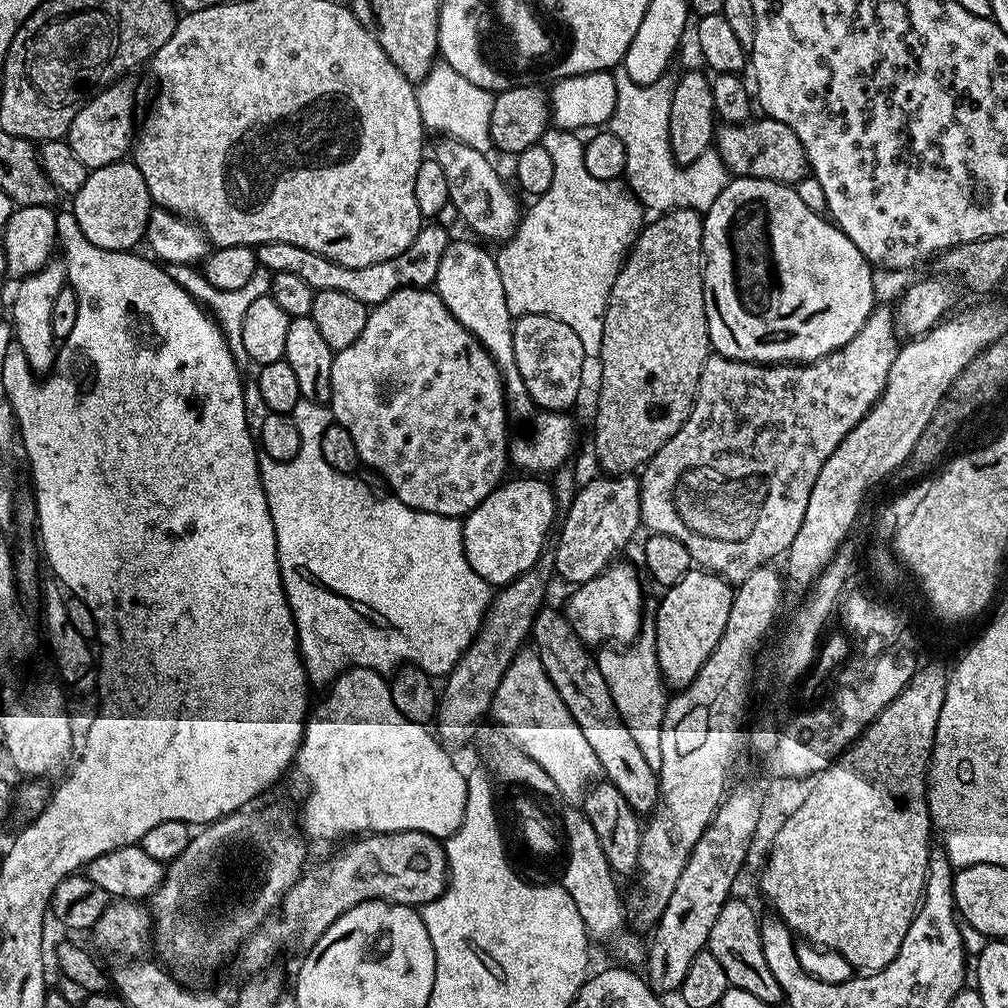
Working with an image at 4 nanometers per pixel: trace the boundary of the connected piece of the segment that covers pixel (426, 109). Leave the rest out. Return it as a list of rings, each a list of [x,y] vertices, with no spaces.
[[[433,64],[428,75],[415,85],[418,110],[422,114],[425,129],[432,128],[436,134],[466,142],[466,146],[474,146],[474,150],[488,154],[494,145],[490,138],[490,114],[492,113],[493,93],[479,88],[472,76],[458,74],[448,64]]]

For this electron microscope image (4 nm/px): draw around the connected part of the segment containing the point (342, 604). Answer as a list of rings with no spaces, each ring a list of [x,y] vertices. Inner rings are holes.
[[[309,400],[300,401],[295,404],[290,415],[295,429],[298,430],[300,453],[289,464],[274,462],[270,457],[261,455],[260,481],[266,494],[268,513],[274,522],[280,577],[284,583],[284,593],[296,623],[296,642],[300,649],[300,658],[304,661],[304,672],[308,675],[309,685],[313,689],[320,687],[323,689],[325,686],[331,685],[340,673],[348,671],[350,666],[369,668],[381,674],[388,674],[401,666],[411,665],[411,667],[422,669],[430,678],[447,677],[452,667],[460,660],[462,653],[471,646],[472,639],[480,629],[480,621],[484,619],[484,614],[487,612],[488,605],[494,595],[490,585],[474,571],[466,558],[463,523],[455,516],[443,516],[442,514],[430,514],[422,510],[414,510],[395,498],[376,500],[375,494],[368,492],[367,486],[362,481],[355,480],[357,478],[355,475],[334,470],[330,466],[330,462],[326,462],[326,458],[320,456],[322,434],[334,422],[333,412],[329,405],[314,403]],[[304,412],[308,416],[316,416],[312,420],[312,428],[310,425],[304,424]]]

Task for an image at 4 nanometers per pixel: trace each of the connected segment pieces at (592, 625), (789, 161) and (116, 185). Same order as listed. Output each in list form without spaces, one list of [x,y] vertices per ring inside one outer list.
[[[613,562],[590,582],[579,585],[568,600],[566,615],[579,640],[589,646],[604,644],[607,640],[632,642],[640,635],[645,615],[644,592],[640,589],[640,576],[632,564]]]
[[[753,118],[744,121],[742,124],[721,123],[717,127],[714,137],[714,148],[724,159],[724,165],[728,167],[729,173],[733,177],[749,176],[750,178],[773,180],[779,184],[794,186],[810,172],[806,150],[802,146],[802,142],[798,140],[798,134],[794,134],[794,130],[790,130],[790,126],[786,126],[777,120]]]
[[[116,160],[114,163],[107,163],[106,166],[91,169],[86,182],[82,184],[82,189],[73,193],[71,200],[73,202],[70,214],[78,222],[82,234],[86,235],[86,240],[99,249],[111,252],[133,251],[137,247],[136,244],[140,240],[142,242],[147,235],[148,222],[154,205],[149,196],[145,178],[133,161]]]

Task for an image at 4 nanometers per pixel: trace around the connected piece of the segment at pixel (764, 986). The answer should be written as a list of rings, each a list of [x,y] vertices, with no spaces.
[[[730,898],[722,910],[718,910],[718,918],[714,918],[706,948],[714,954],[714,958],[718,958],[722,970],[726,970],[726,978],[731,987],[746,990],[746,994],[762,998],[762,1002],[769,1006],[776,1006],[776,1003],[784,1000],[782,986],[778,986],[774,974],[770,974],[770,966],[766,966],[766,954],[762,954],[760,920],[746,901]]]

